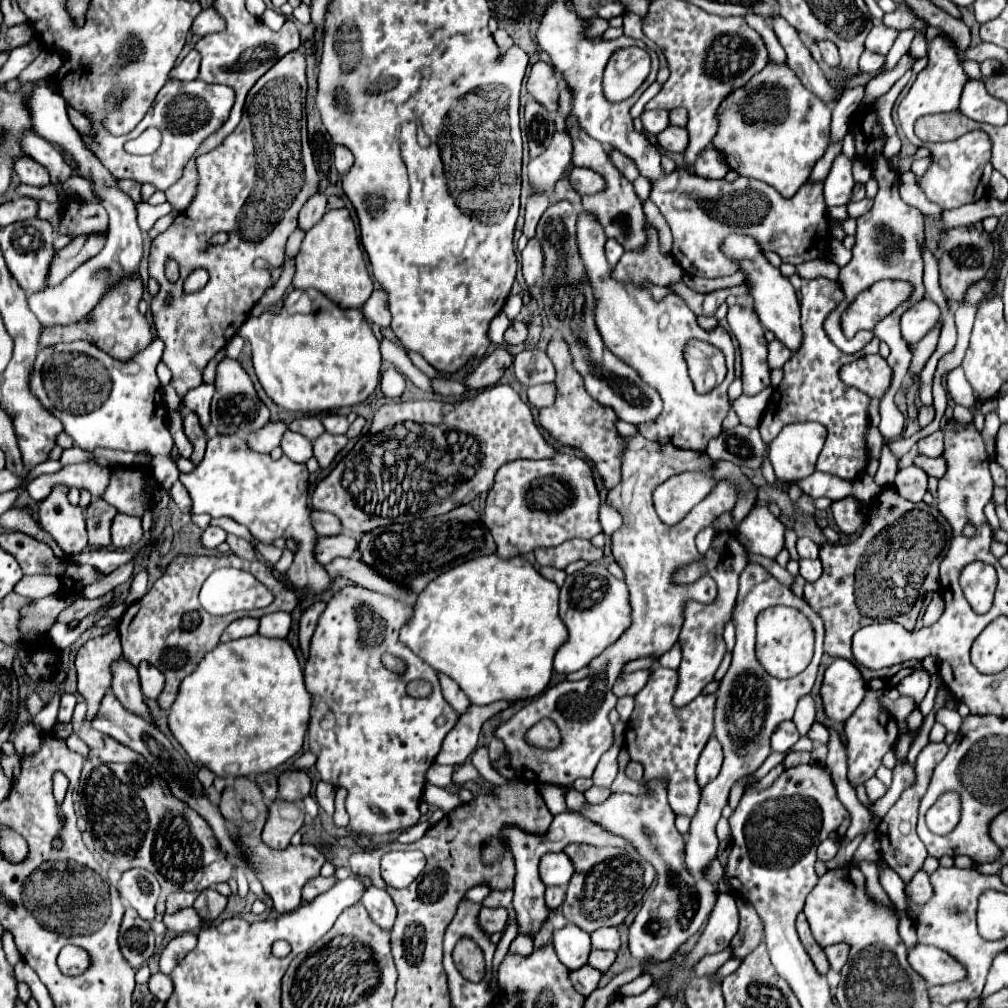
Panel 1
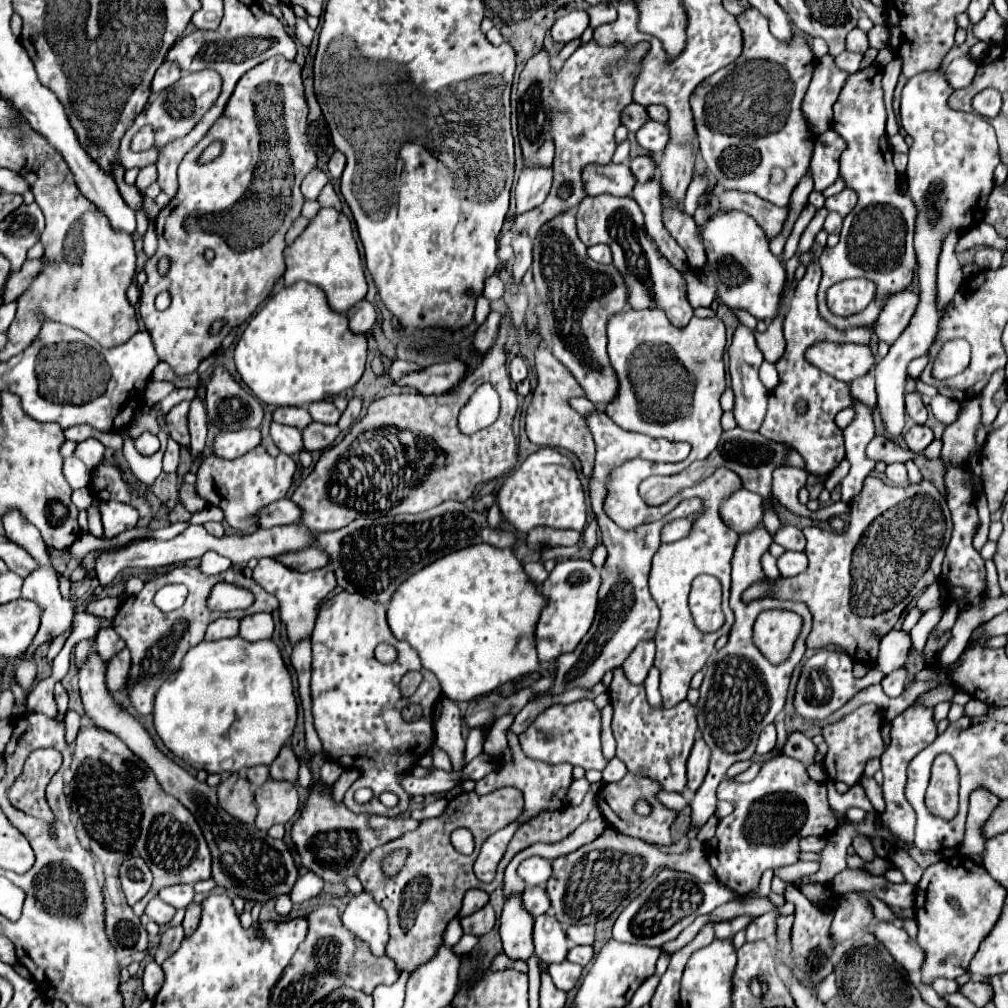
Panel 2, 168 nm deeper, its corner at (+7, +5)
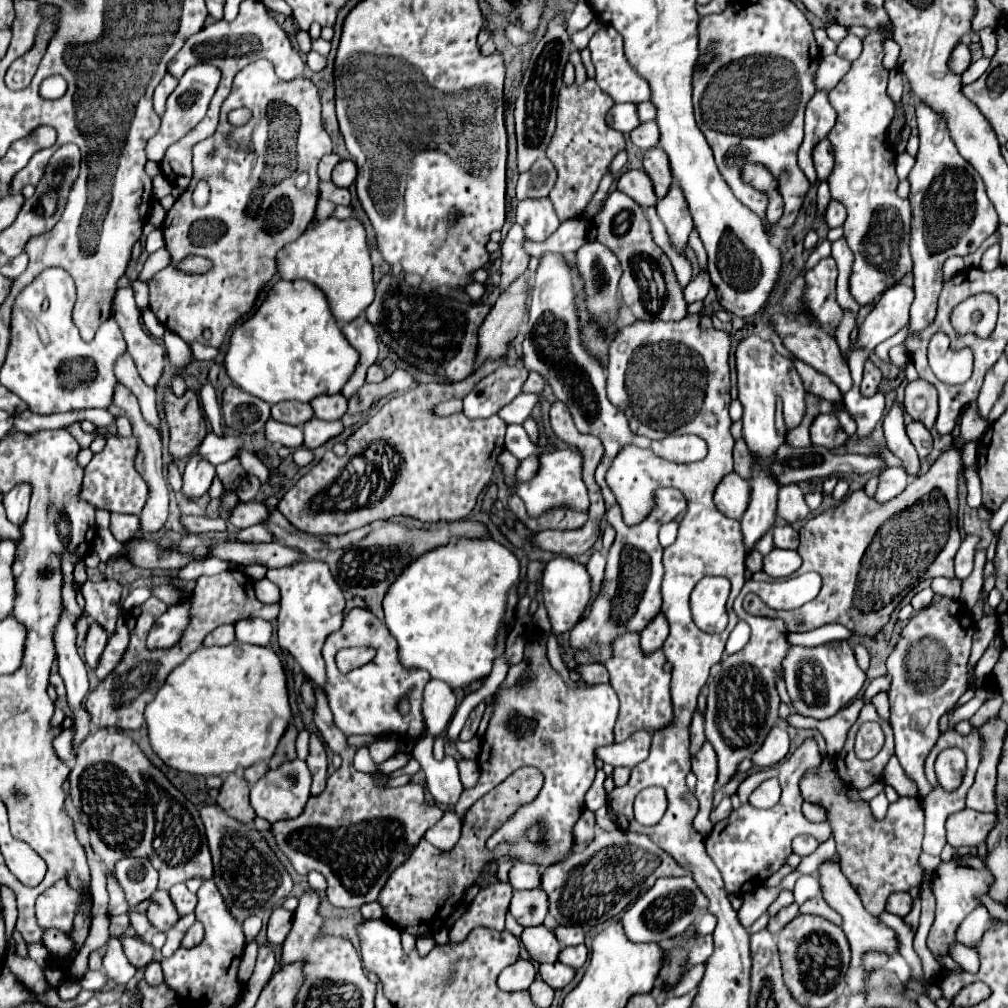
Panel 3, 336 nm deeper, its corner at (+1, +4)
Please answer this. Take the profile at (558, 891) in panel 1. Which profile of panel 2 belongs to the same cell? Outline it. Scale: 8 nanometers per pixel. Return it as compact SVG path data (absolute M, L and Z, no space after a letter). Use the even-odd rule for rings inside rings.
M526 887L522 893L522 905L532 917L538 917L550 909L548 895L542 887Z

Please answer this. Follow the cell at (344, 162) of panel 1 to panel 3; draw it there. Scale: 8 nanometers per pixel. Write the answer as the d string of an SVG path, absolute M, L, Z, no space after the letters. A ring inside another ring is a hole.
M340 160L332 172L332 182L340 188L348 188L356 178L356 164L352 160Z

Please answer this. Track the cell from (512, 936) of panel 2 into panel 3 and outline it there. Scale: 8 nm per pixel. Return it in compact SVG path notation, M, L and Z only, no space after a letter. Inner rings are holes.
M520 958L502 970L502 974L498 976L498 986L508 992L528 990L530 984L534 982L534 978L536 978L536 968L534 968L532 960Z

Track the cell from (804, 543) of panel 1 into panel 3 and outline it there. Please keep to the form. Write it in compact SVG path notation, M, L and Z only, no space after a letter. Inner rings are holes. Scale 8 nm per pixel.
M780 524L780 526L774 528L774 544L776 544L776 548L796 550L798 542L800 542L800 534L790 524Z

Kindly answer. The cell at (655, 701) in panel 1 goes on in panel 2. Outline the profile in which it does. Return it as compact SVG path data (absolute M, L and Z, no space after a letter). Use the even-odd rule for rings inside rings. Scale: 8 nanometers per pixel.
M622 667L612 669L612 673L614 679L608 689L608 695L614 707L612 733L618 743L616 757L626 763L628 771L640 771L660 781L664 791L682 793L686 787L686 761L698 729L694 707L688 701L682 701L672 709L656 709L648 703L644 685L632 685L624 677Z

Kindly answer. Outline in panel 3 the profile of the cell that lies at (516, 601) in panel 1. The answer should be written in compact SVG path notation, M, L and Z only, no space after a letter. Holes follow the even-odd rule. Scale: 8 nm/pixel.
M486 538L486 542L450 542L438 550L416 558L400 576L384 598L384 622L398 640L398 650L404 666L428 670L436 680L446 682L452 690L464 690L472 682L484 680L498 656L504 654L504 626L514 618L518 606L520 562L502 544Z

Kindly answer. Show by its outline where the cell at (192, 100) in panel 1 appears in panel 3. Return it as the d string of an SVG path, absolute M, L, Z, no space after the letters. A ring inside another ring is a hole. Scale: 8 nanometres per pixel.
M198 64L198 66L192 66L190 70L186 70L186 74L180 78L176 90L168 96L166 112L162 116L160 130L146 142L146 156L148 156L148 160L160 162L164 152L166 152L166 148L170 144L174 144L176 140L180 140L182 136L186 136L206 116L208 104L210 104L216 88L218 88L218 82L220 82L220 70L216 66Z

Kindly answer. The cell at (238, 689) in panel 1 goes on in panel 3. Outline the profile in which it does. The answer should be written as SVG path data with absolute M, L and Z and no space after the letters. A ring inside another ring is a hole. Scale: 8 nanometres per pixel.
M240 640L228 646L202 646L170 674L166 684L158 690L150 708L146 708L146 722L152 750L164 760L164 764L182 772L220 776L270 760L292 722L284 666L276 652L268 646L244 644Z

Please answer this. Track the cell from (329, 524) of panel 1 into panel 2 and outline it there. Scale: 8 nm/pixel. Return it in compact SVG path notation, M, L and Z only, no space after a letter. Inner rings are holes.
M280 499L268 505L264 513L256 521L260 521L260 527L274 527L274 525L292 525L300 519L300 507L294 505L290 499Z

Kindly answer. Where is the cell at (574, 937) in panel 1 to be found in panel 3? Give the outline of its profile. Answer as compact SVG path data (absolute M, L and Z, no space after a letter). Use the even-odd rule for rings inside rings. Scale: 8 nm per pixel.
M544 924L534 926L534 928L526 928L522 932L522 942L530 952L530 960L556 962L558 954L562 952L562 944L556 938L554 930Z

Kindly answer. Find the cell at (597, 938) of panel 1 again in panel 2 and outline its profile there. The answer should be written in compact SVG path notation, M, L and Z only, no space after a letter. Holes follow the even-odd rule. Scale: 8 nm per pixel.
M592 925L568 927L566 937L568 937L570 945L592 945L594 943L594 927Z

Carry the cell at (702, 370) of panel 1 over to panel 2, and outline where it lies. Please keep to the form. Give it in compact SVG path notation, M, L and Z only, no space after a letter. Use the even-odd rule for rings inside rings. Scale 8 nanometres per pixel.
M584 197L584 201L578 205L576 221L578 235L584 245L610 245L614 253L614 265L616 269L620 269L620 275L628 285L628 305L632 309L644 309L644 305L664 309L664 313L676 327L684 327L690 321L694 316L694 309L688 305L686 283L682 281L680 272L660 255L652 237L648 237L644 229L644 215L632 197Z

